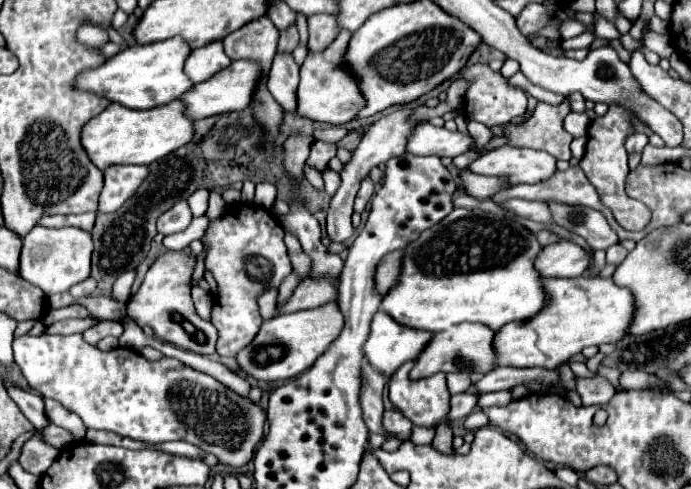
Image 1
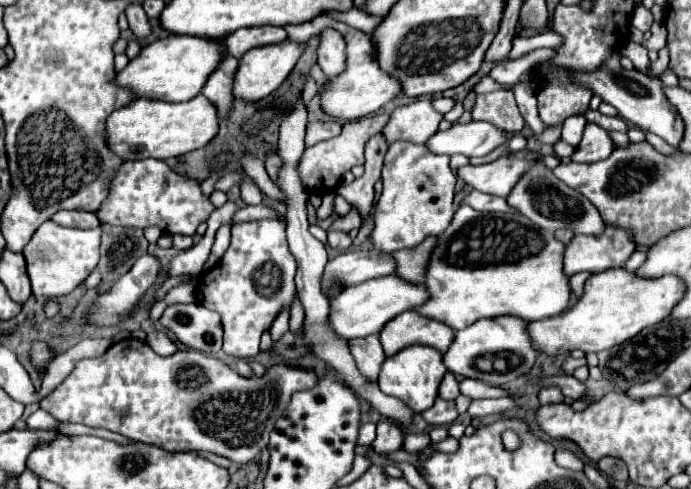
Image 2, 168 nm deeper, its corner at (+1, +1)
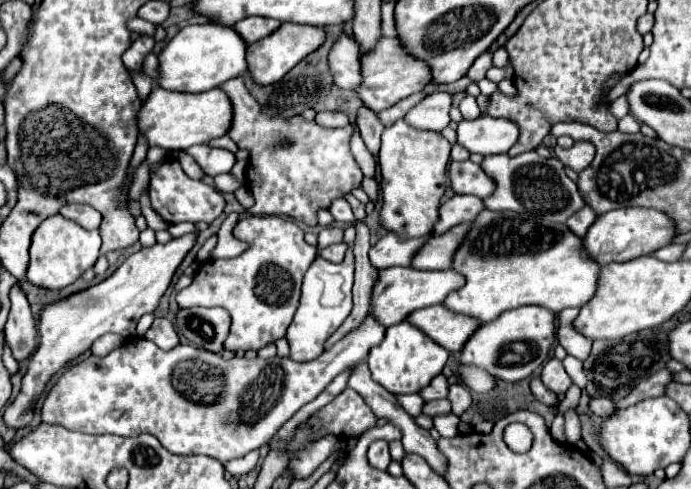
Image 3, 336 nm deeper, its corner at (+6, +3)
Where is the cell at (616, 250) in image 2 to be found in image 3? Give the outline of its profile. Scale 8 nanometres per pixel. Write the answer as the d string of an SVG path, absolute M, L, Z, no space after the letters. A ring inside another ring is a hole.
M615 209L599 215L583 237L583 247L587 255L599 263L607 265L613 261L631 261L635 257L647 255L673 239L673 221L663 213L651 209Z

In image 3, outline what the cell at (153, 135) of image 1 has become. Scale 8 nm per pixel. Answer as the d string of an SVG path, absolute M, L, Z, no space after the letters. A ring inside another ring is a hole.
M153 87L147 101L143 101L137 113L137 129L149 143L149 147L161 147L165 151L189 149L197 143L209 143L227 133L231 121L231 105L221 89L205 93L169 93L161 87Z

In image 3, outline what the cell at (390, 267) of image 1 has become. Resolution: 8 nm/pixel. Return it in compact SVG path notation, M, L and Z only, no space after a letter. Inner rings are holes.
M465 223L451 227L449 231L437 235L433 233L427 243L413 255L411 267L421 271L441 271L449 269L449 261L453 257L453 249L457 249L457 241L465 237Z

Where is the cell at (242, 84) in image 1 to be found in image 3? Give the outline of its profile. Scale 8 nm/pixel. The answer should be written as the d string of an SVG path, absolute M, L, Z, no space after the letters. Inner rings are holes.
M281 25L275 33L247 47L247 73L257 85L271 85L283 79L303 57L325 41L325 31L309 25Z

